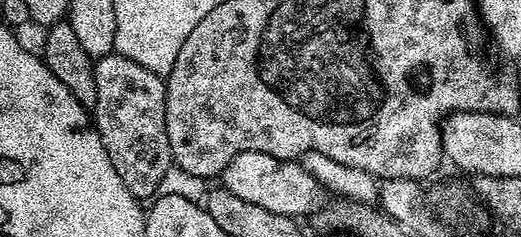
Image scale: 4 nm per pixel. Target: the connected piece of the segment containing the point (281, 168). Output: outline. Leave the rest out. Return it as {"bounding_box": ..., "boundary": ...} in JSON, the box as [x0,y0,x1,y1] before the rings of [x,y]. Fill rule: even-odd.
{"bounding_box":[221,150,321,216],"boundary":[[[240,150],[223,169],[221,181],[229,192],[233,192],[233,196],[241,196],[241,200],[269,208],[269,212],[292,216],[300,216],[307,209],[310,211],[316,205],[314,202],[318,200],[319,188],[321,189],[320,180],[298,161],[275,158],[264,150]]]}

